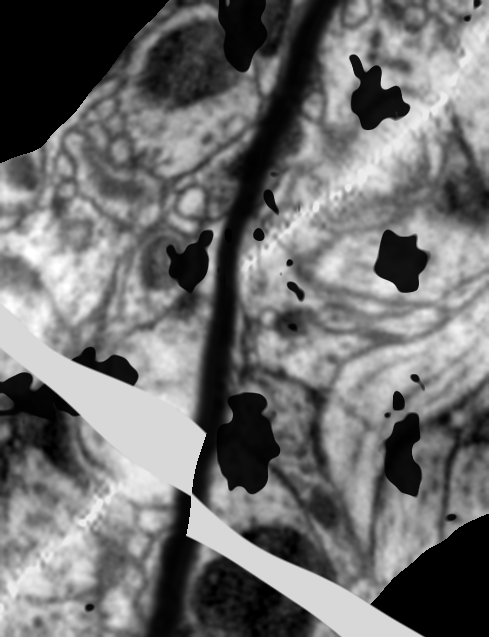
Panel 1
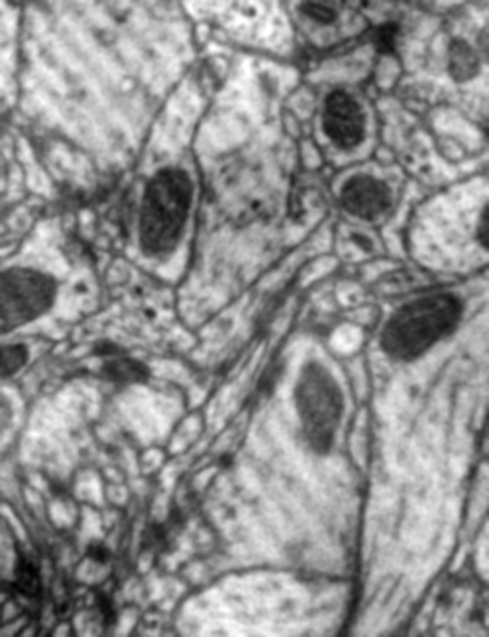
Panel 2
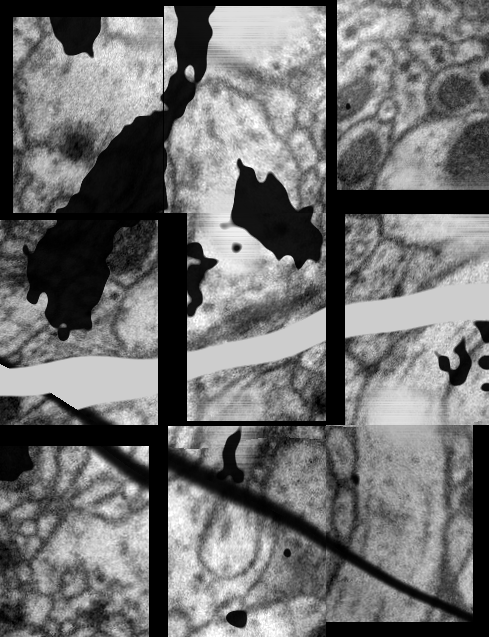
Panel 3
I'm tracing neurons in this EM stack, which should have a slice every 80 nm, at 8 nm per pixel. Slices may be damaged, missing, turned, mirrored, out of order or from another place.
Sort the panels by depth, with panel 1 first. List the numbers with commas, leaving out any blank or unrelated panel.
1, 3, 2

